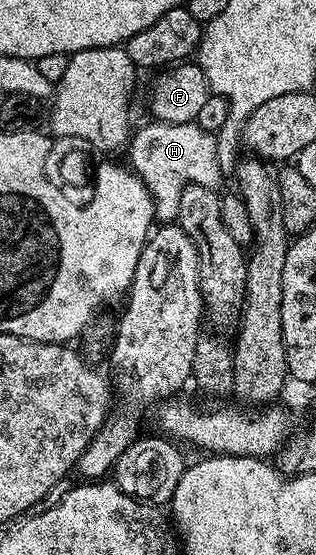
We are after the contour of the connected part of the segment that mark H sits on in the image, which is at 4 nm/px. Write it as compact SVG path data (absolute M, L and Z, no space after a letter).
M149 121L130 135L127 144L129 164L133 172L143 179L152 194L154 217L163 224L172 223L178 214L183 188L189 184L216 189L223 172L217 152L216 137L199 128L196 122L171 124Z

